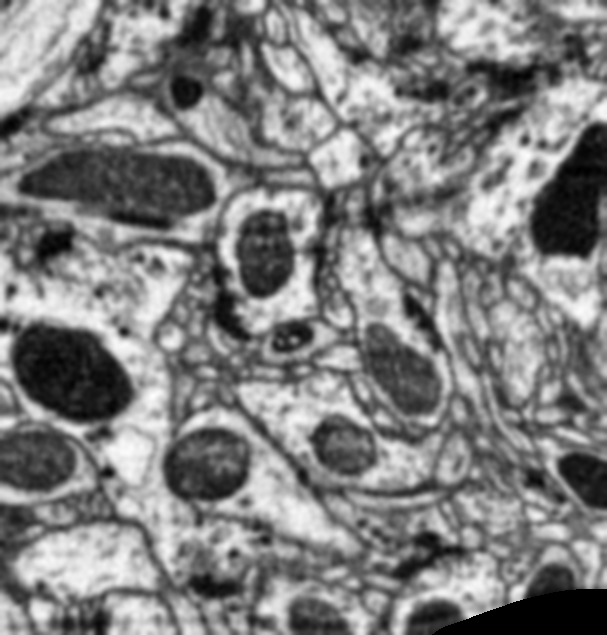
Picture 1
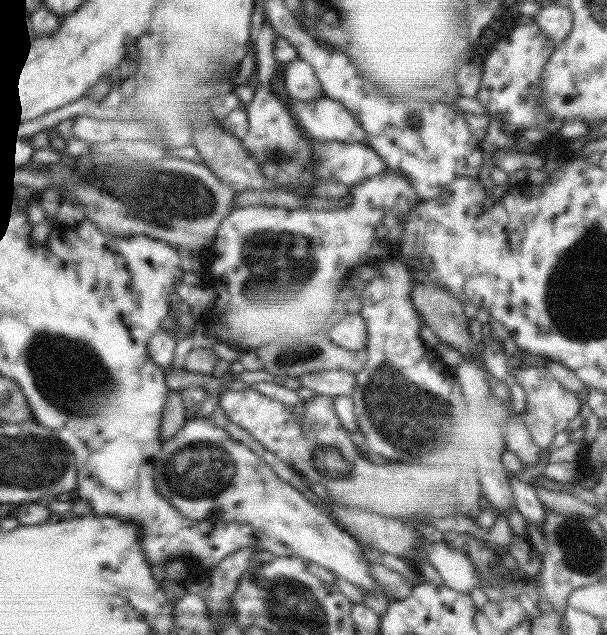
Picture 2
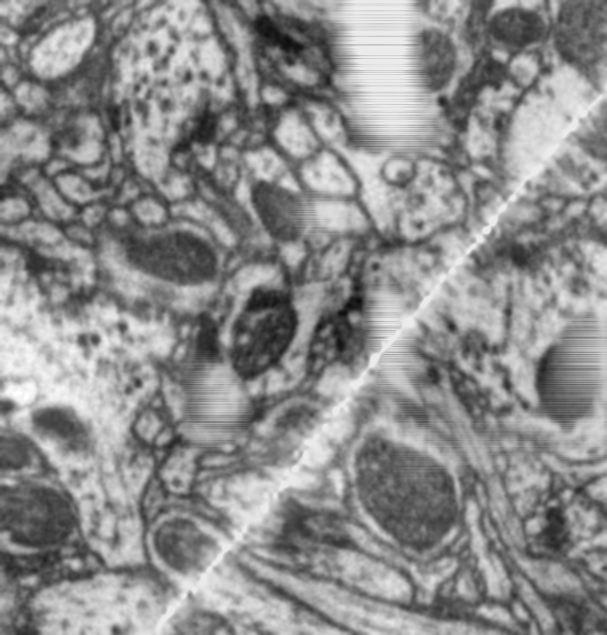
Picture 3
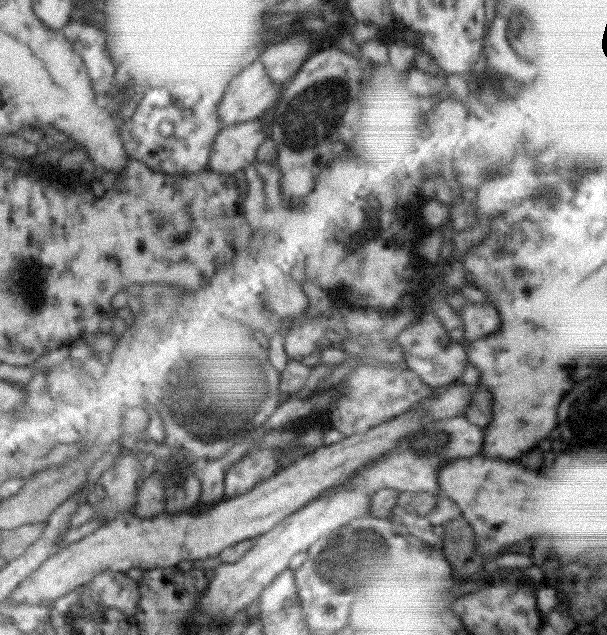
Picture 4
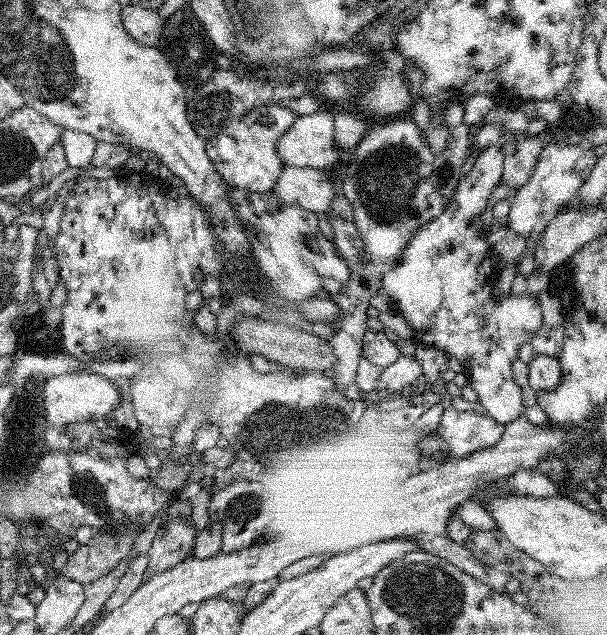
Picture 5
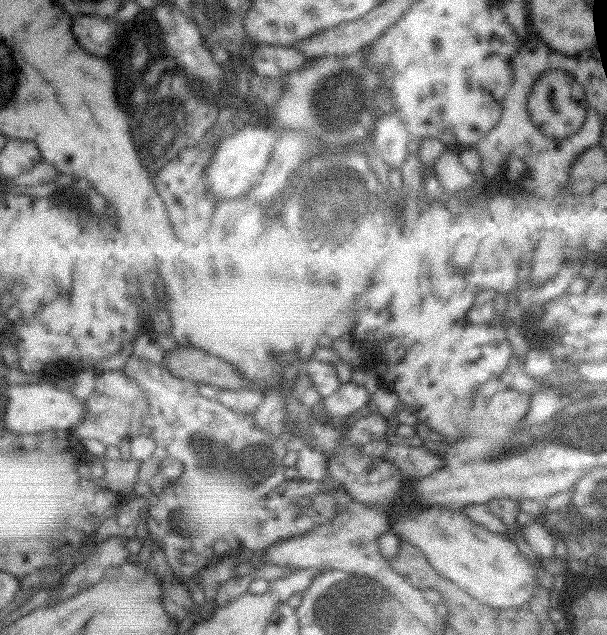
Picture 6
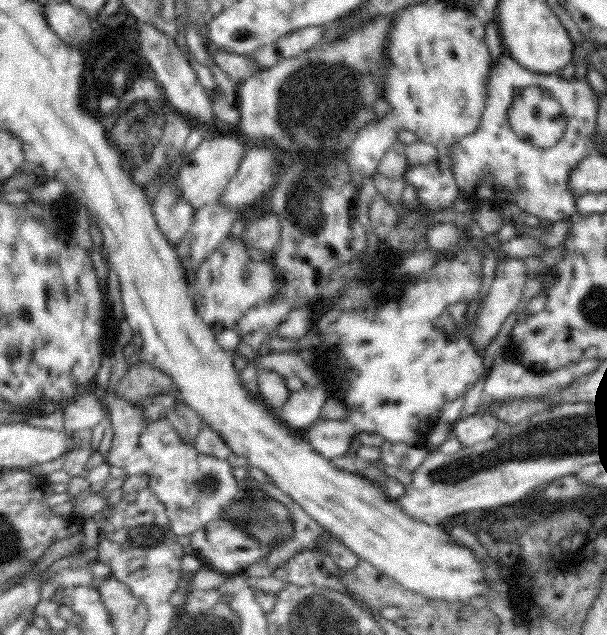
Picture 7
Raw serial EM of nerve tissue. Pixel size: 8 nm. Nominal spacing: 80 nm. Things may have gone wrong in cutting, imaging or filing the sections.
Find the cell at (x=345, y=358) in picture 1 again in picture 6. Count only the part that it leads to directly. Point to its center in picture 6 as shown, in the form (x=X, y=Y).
(x=350, y=398)

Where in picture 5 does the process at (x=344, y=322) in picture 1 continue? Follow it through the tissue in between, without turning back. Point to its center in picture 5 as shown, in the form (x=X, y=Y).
(x=380, y=352)

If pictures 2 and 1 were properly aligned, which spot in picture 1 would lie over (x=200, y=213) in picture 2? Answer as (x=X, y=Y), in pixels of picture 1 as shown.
(x=196, y=205)

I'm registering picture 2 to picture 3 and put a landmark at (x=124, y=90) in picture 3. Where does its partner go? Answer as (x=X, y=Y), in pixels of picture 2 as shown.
(x=142, y=39)

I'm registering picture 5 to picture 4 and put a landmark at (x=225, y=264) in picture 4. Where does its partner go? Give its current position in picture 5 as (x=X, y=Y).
(x=307, y=293)

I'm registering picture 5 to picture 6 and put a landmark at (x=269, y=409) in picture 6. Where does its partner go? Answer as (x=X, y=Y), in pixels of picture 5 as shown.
(x=336, y=382)

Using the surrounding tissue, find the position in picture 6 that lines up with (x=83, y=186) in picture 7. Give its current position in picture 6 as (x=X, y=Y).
(x=104, y=185)

